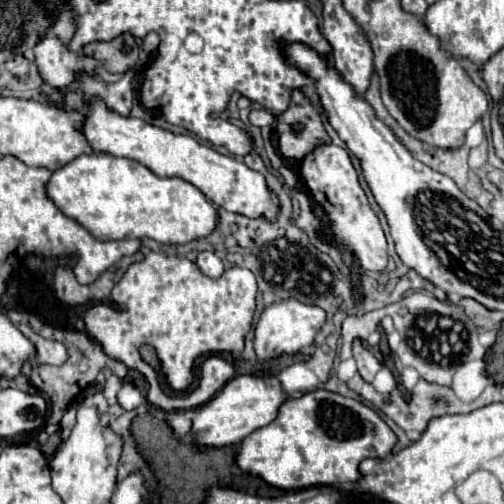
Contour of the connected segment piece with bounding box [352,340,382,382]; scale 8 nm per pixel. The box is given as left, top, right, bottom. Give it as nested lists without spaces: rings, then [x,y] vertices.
[[[356,340],[354,342],[354,358],[356,358],[356,364],[358,364],[358,372],[360,376],[366,380],[366,382],[372,382],[376,372],[382,368],[382,364],[376,360],[376,356],[362,344],[362,340]]]

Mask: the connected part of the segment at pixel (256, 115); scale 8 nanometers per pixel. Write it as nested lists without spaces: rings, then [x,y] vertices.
[[[254,108],[250,112],[250,124],[252,126],[260,126],[262,128],[262,126],[270,126],[272,122],[274,122],[274,116],[268,110],[256,110]]]

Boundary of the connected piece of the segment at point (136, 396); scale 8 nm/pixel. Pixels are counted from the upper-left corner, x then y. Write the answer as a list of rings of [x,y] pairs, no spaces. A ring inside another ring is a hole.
[[[126,384],[126,386],[122,386],[122,390],[120,390],[120,394],[118,394],[118,402],[120,402],[120,406],[124,408],[124,410],[134,410],[134,408],[138,408],[140,404],[142,404],[142,394],[140,394],[140,390],[136,388],[136,386],[132,386],[132,384]]]

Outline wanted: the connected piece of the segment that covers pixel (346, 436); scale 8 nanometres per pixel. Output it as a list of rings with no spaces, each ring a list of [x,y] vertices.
[[[314,390],[298,400],[284,402],[272,424],[244,438],[236,462],[242,470],[262,476],[268,484],[282,490],[334,486],[348,492],[360,480],[360,462],[364,458],[384,460],[396,442],[398,438],[390,426],[360,400]]]

